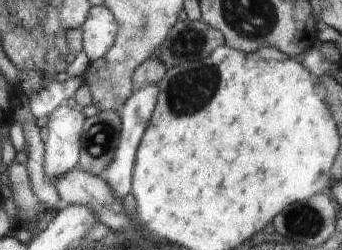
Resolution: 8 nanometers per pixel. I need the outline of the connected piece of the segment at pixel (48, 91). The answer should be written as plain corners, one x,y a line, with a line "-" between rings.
82,75
71,77
63,82
52,80
47,83
29,96
33,116
36,119
49,116
58,106
65,104
69,98
73,97
84,83

